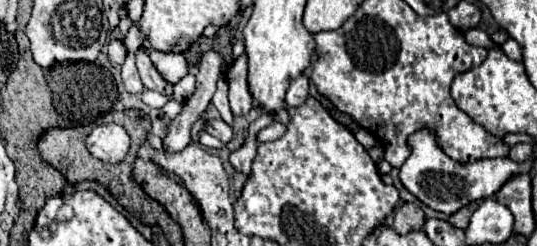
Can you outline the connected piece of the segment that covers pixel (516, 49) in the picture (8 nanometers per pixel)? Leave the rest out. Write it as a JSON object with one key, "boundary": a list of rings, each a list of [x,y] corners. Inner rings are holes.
{"boundary":[[[507,39],[503,45],[501,45],[501,49],[505,51],[505,55],[509,57],[509,59],[515,59],[515,61],[521,61],[521,47],[519,47],[519,43],[515,41],[515,39]]]}

